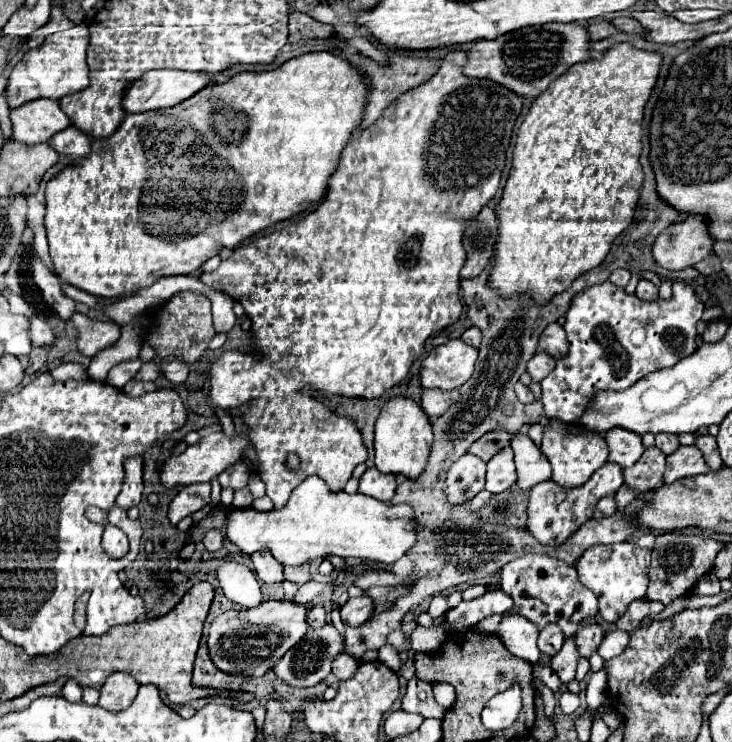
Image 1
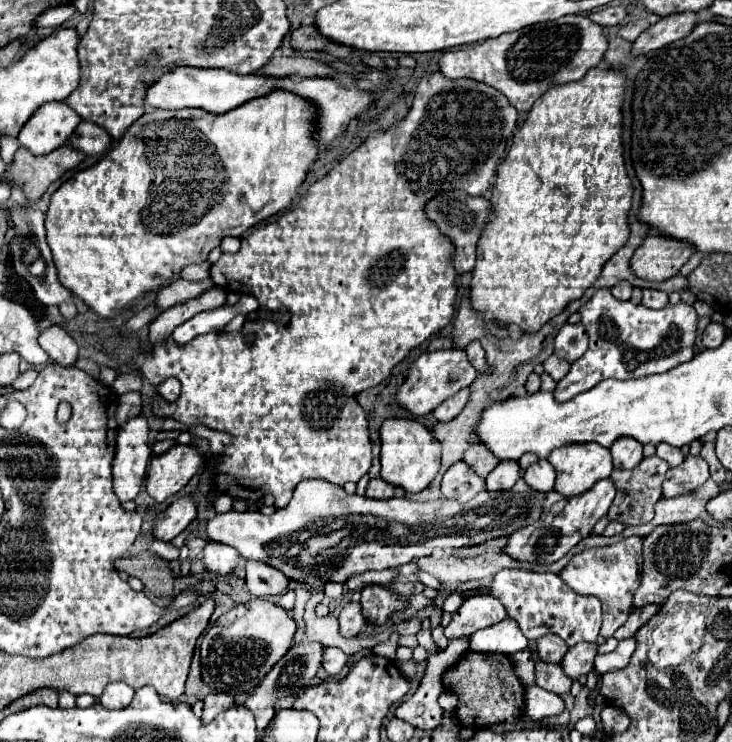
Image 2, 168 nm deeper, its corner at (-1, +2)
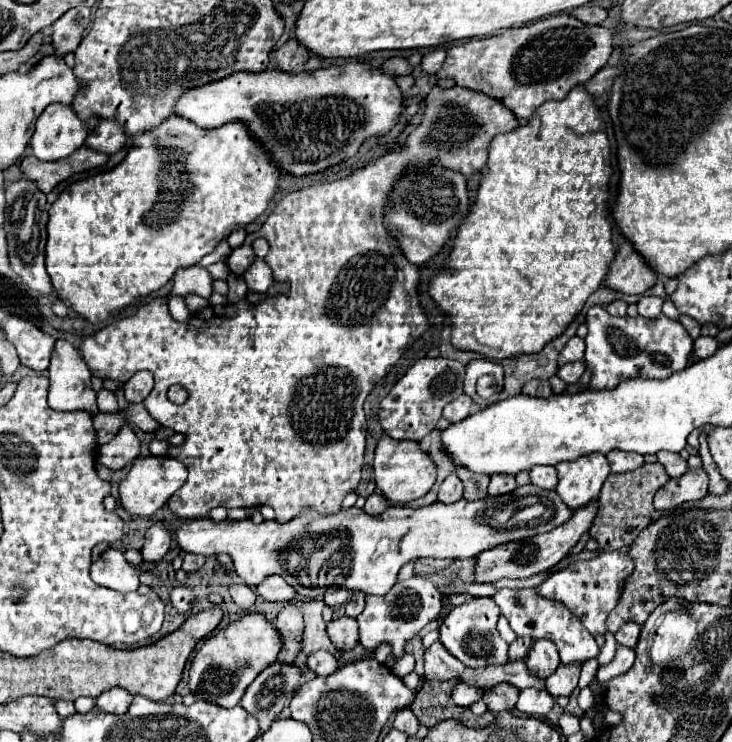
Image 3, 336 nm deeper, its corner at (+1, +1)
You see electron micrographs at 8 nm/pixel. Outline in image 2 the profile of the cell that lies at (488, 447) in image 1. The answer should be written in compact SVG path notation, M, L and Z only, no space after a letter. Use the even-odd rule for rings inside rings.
M474 443L464 453L464 461L468 465L472 465L476 469L476 473L480 473L482 477L486 477L486 473L490 473L492 467L498 465L498 459L492 455L492 451L484 443Z

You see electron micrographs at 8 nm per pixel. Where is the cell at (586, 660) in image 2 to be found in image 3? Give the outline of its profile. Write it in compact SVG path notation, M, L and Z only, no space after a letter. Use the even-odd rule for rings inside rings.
M558 666L558 670L546 678L546 690L550 696L558 698L558 696L570 696L572 690L578 684L578 676L580 676L580 666Z

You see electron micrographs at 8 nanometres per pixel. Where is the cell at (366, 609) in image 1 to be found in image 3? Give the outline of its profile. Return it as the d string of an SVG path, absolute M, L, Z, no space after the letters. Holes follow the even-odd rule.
M342 616L326 626L330 642L336 646L336 650L350 650L358 644L358 624L354 618Z

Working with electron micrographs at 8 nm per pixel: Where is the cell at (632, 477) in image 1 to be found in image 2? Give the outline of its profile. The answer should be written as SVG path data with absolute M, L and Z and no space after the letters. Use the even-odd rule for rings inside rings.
M658 455L644 457L632 471L626 471L626 479L622 479L622 469L614 469L610 477L618 493L608 511L608 517L612 521L622 521L624 525L638 525L650 521L654 517L654 503L662 497L662 481L666 471L668 471L668 463Z

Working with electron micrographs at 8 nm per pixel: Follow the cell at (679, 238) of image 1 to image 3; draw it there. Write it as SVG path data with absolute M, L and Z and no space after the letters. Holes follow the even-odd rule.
M630 242L620 244L604 278L604 286L622 294L644 294L654 286L658 274L642 260Z

